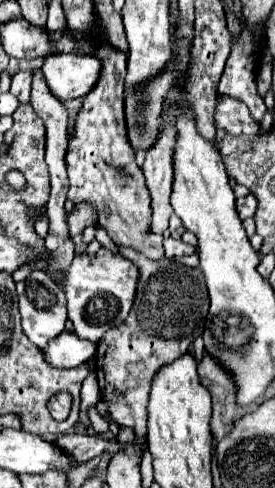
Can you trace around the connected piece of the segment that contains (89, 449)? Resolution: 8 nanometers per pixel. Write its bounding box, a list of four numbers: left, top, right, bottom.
[54,434,108,464]

